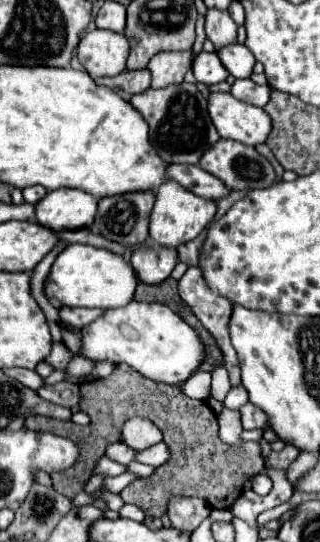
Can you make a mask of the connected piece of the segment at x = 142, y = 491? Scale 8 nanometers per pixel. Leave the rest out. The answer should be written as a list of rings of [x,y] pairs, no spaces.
[[[119,364],[109,378],[83,382],[79,406],[85,414],[89,414],[91,424],[77,426],[73,422],[61,422],[47,416],[27,416],[23,424],[27,430],[53,432],[79,444],[81,456],[77,458],[77,464],[73,464],[73,468],[67,468],[65,472],[51,472],[53,488],[67,498],[73,498],[77,492],[83,490],[83,486],[91,478],[97,460],[105,456],[105,448],[109,444],[119,442],[121,426],[131,416],[149,418],[163,432],[163,442],[169,446],[171,452],[169,460],[163,466],[155,468],[149,478],[139,478],[131,482],[119,494],[123,502],[139,506],[147,516],[161,518],[167,512],[169,500],[175,496],[197,496],[205,500],[211,508],[229,510],[241,496],[245,480],[249,480],[253,474],[263,472],[265,468],[261,446],[257,442],[231,446],[219,438],[217,416],[205,404],[205,400],[189,400],[181,394],[181,386],[167,386],[147,380],[127,364]]]

